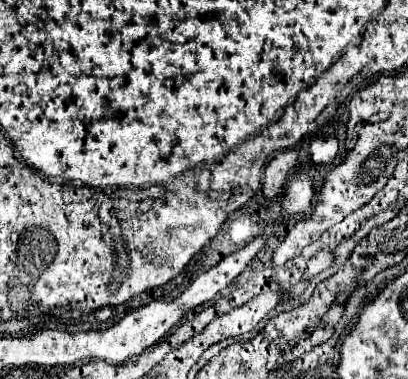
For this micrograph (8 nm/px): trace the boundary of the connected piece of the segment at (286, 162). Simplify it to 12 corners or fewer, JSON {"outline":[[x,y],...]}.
{"outline":[[278,153],[264,171],[262,193],[276,197],[282,193],[298,153]]}

